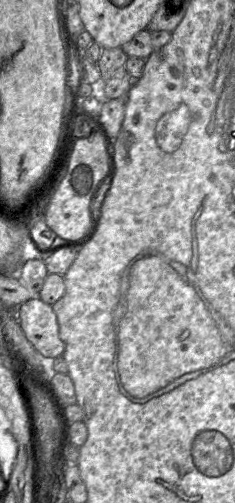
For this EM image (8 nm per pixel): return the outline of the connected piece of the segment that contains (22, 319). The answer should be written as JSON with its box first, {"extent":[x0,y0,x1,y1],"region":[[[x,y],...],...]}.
{"extent":[16,297,64,360],"region":[[[32,297],[16,309],[16,316],[26,338],[46,360],[53,360],[63,355],[64,343],[59,336],[59,325],[52,305],[45,303],[39,297]]]}

